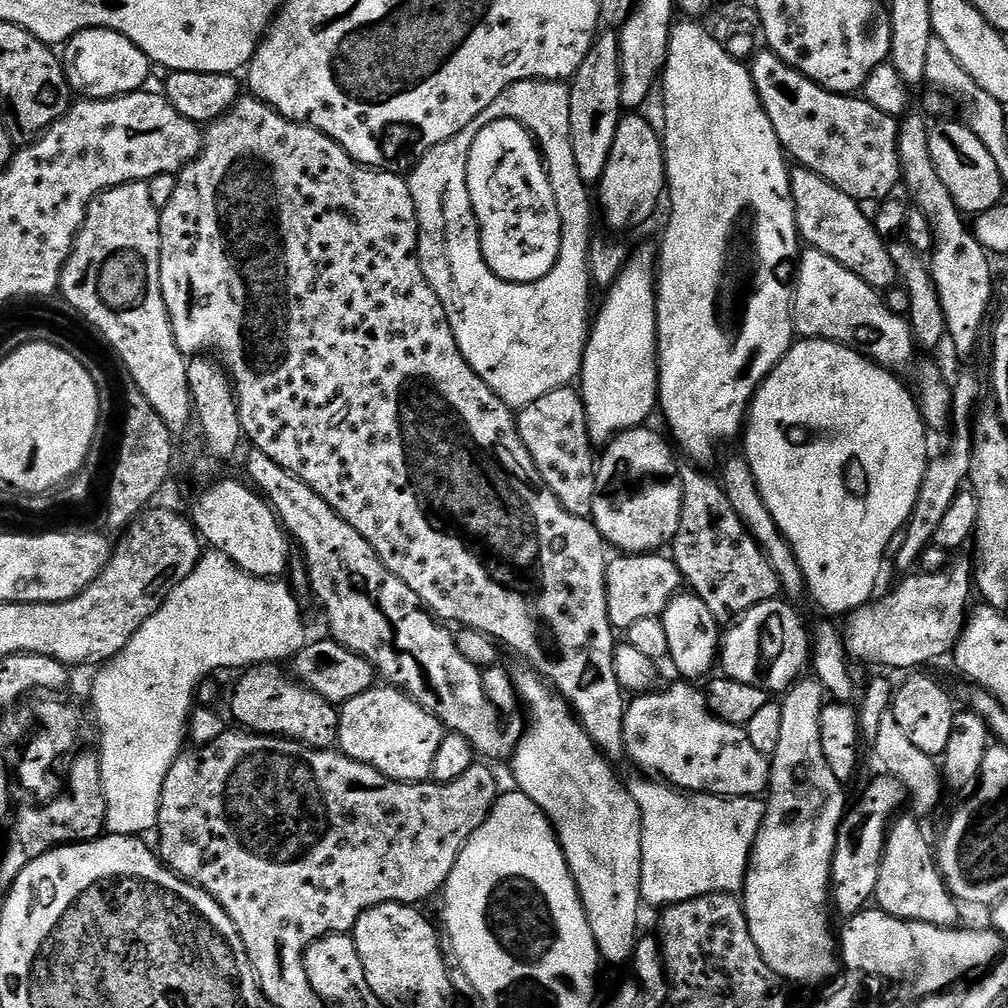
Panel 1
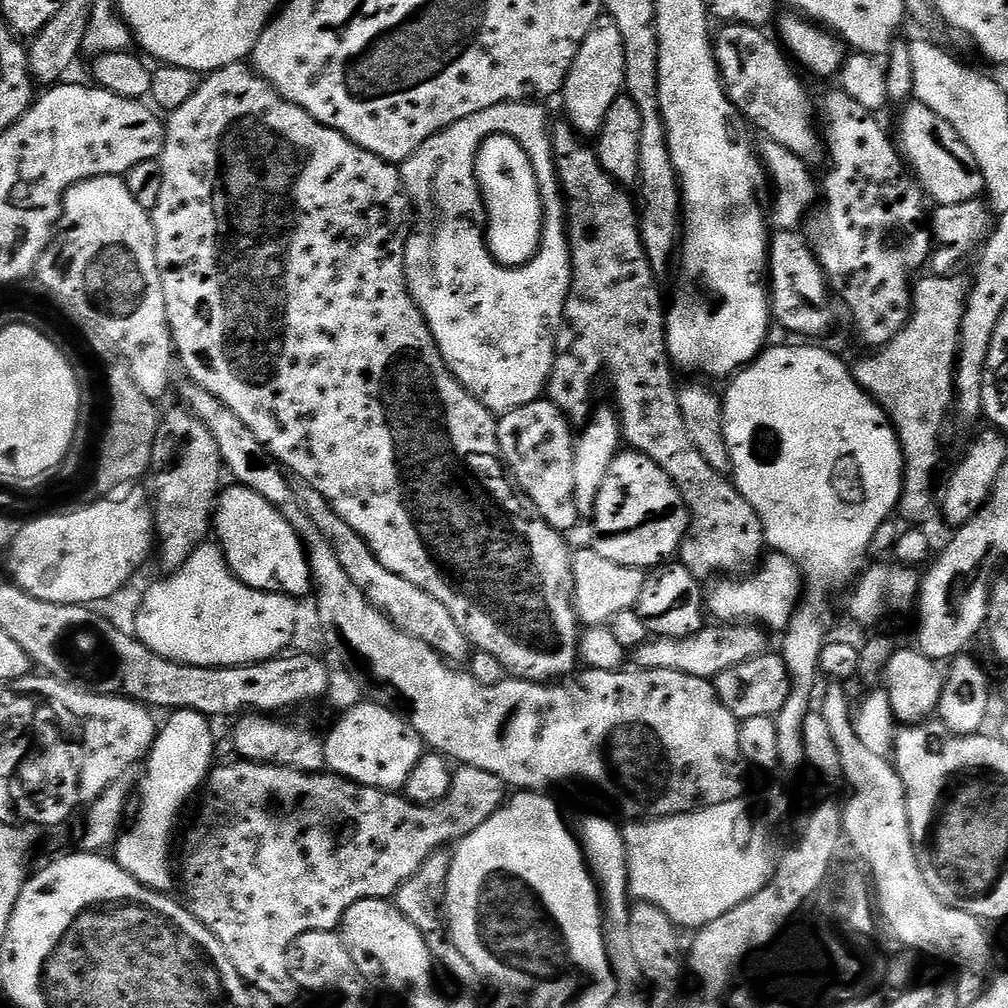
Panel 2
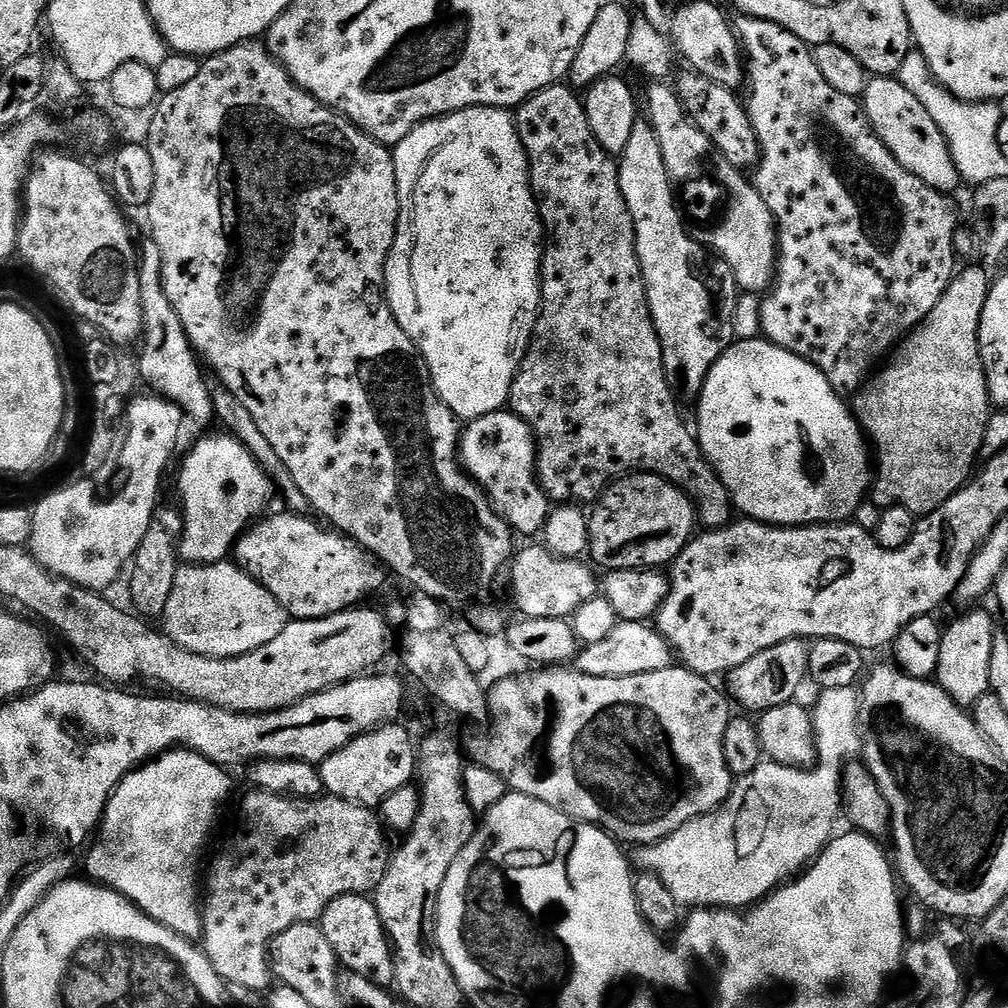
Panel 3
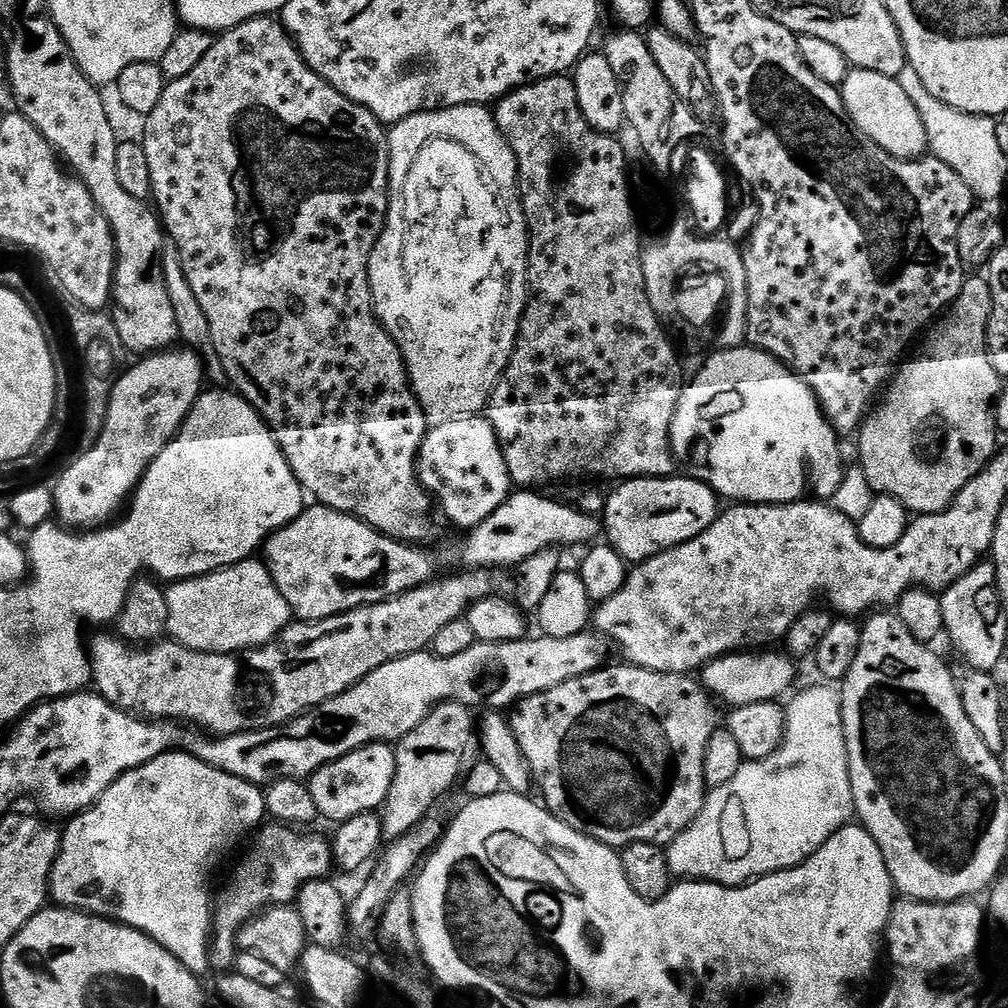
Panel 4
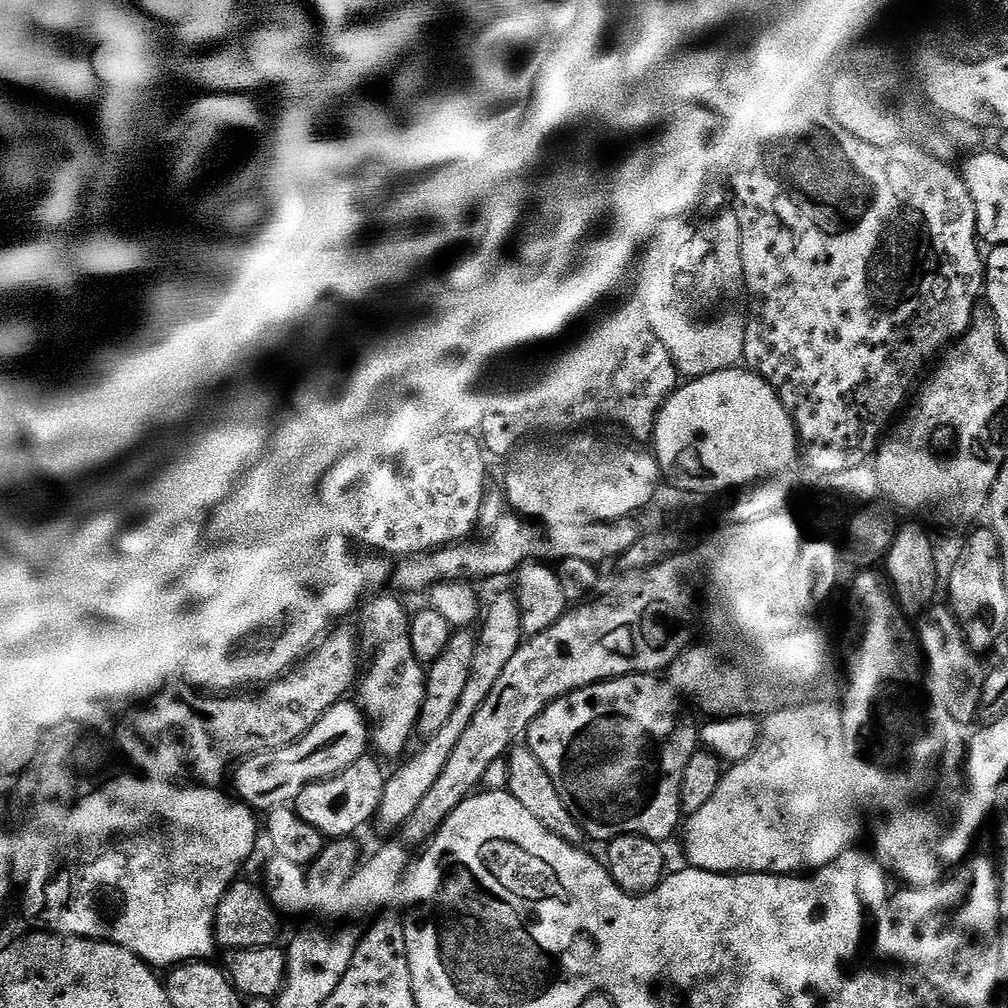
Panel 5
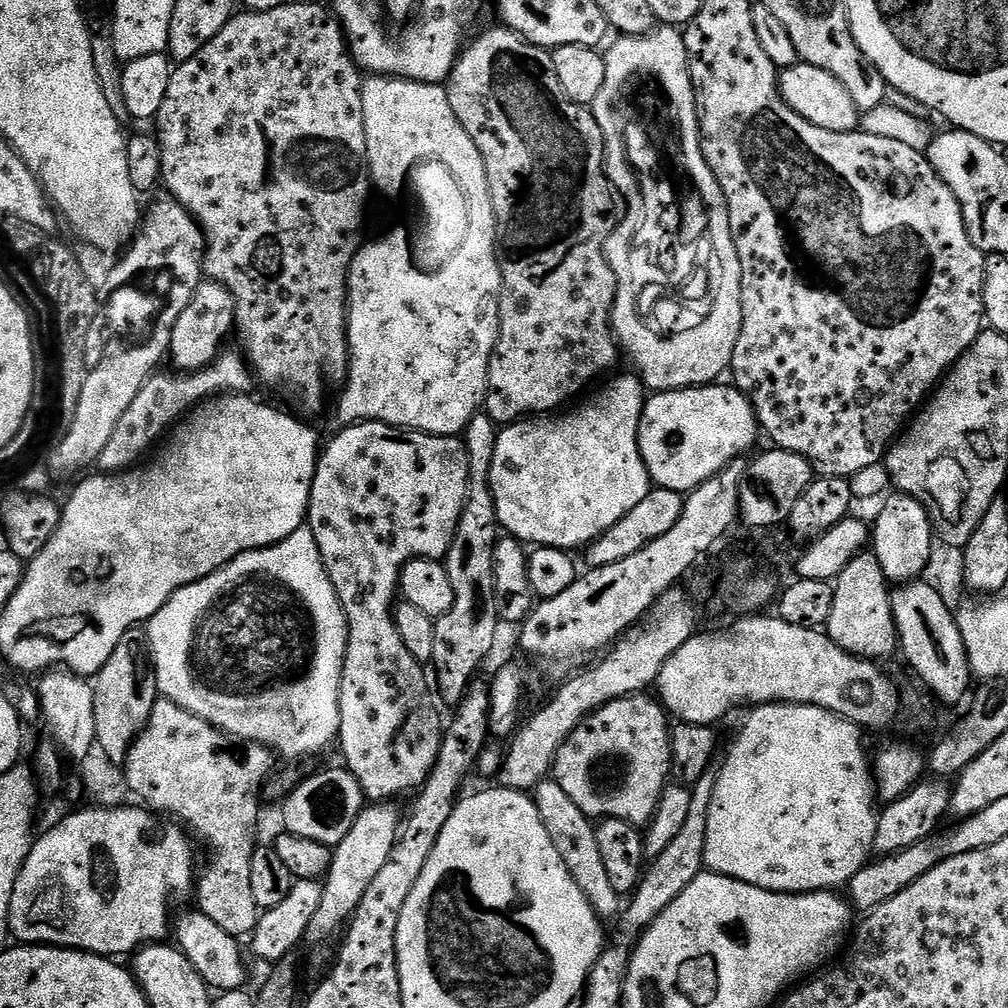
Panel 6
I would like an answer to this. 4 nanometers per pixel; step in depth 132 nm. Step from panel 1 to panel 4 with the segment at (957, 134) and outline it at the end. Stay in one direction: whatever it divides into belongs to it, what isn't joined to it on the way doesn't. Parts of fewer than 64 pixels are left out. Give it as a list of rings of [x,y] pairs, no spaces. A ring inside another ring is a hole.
[[[852,68],[843,84],[839,85],[839,90],[840,97],[844,100],[844,109],[848,112],[848,120],[865,140],[874,141],[878,147],[899,160],[918,160],[929,151],[926,126],[922,126],[922,114],[918,114],[914,102],[910,102],[910,97],[906,95],[906,90],[902,90],[897,77],[878,74],[865,68]]]

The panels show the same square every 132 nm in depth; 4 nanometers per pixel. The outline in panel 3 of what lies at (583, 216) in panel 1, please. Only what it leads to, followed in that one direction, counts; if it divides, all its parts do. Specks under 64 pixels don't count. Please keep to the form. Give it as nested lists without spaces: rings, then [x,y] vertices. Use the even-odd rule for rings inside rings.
[[[463,108],[452,112],[448,116],[436,116],[433,120],[425,120],[414,130],[414,140],[424,146],[424,156],[431,160],[434,154],[441,148],[443,141],[450,140],[452,150],[452,176],[446,178],[444,188],[434,190],[434,202],[422,202],[419,191],[420,179],[426,170],[426,166],[418,170],[418,164],[402,162],[402,148],[406,150],[406,138],[398,142],[391,149],[392,161],[394,162],[394,174],[398,182],[398,194],[400,198],[400,221],[396,227],[394,246],[388,255],[388,261],[384,267],[384,291],[388,294],[388,305],[402,330],[414,342],[414,346],[424,356],[426,366],[430,370],[430,378],[436,393],[442,398],[442,402],[453,412],[457,420],[471,422],[482,418],[486,414],[494,414],[501,411],[509,403],[512,395],[512,383],[516,378],[516,371],[524,361],[524,356],[532,346],[532,334],[536,331],[536,319],[540,316],[540,269],[542,265],[542,249],[546,243],[544,221],[540,218],[540,206],[534,199],[532,185],[530,183],[530,169],[528,167],[528,155],[524,153],[523,142],[520,141],[520,134],[516,129],[516,117],[506,108]]]

